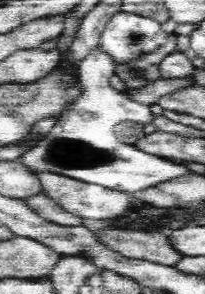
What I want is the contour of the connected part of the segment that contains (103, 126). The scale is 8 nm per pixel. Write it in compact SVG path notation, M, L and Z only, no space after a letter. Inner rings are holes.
M93 50L77 66L79 81L76 99L58 115L54 128L16 160L19 165L36 175L54 173L128 193L178 175L188 175L184 166L173 164L160 156L150 156L118 140L116 127L120 123L132 121L143 126L152 124L154 112L149 105L134 101L124 91L114 89L111 77L116 73L110 57Z

